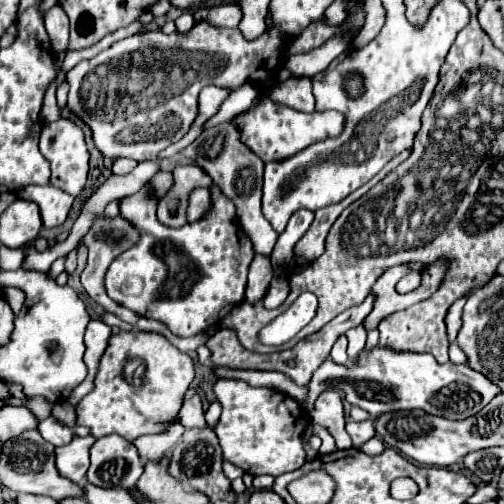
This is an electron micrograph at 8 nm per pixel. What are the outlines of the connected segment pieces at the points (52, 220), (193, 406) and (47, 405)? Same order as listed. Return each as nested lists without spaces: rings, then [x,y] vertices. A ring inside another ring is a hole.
[[[27,186],[23,192],[19,192],[19,198],[31,200],[39,206],[45,228],[61,226],[67,220],[71,204],[75,200],[55,186]]]
[[[196,393],[183,403],[177,415],[177,421],[186,428],[197,427],[202,429],[207,426],[202,399],[199,394]]]
[[[42,396],[26,397],[18,399],[12,397],[4,401],[6,405],[25,406],[37,416],[38,421],[42,421],[51,415],[51,411],[55,403],[48,401]]]

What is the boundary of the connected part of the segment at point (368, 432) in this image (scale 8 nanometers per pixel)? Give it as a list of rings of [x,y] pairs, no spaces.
[[[363,420],[363,422],[347,422],[347,434],[353,440],[353,446],[359,448],[361,444],[365,444],[369,438],[375,436],[375,428],[371,420]]]

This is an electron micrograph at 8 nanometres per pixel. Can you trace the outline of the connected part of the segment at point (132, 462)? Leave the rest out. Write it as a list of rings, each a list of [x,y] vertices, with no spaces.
[[[103,436],[91,446],[87,482],[101,488],[133,488],[143,474],[137,448],[121,436]]]

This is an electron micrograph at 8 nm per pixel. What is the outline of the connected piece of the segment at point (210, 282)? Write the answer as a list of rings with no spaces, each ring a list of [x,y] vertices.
[[[148,186],[121,200],[121,216],[141,230],[139,246],[115,258],[105,274],[105,290],[111,300],[143,318],[163,322],[177,336],[195,336],[203,328],[219,324],[245,300],[247,270],[255,258],[253,240],[239,226],[235,204],[223,198],[219,186],[211,186],[211,208],[203,218],[183,228],[163,226],[155,210],[143,210],[143,197],[155,197]]]

